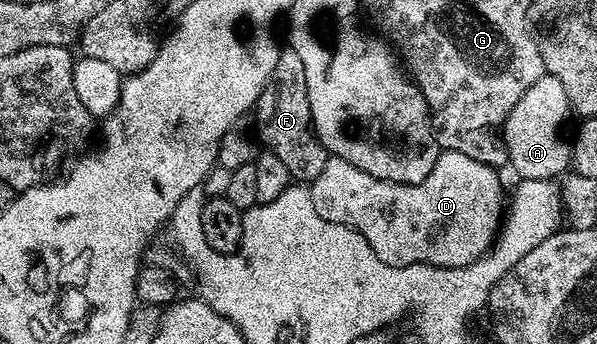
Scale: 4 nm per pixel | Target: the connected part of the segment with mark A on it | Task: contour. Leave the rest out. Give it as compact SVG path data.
M544 74L522 95L501 128L508 164L519 179L555 179L570 166L570 144L561 137L563 123L570 116L570 103L561 81Z

